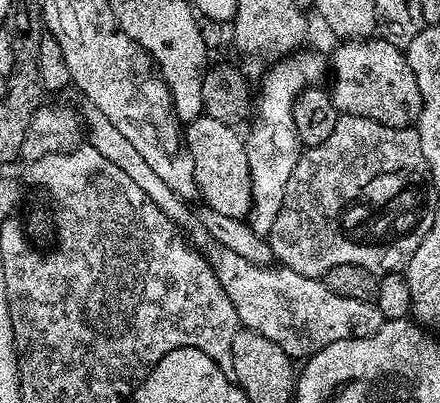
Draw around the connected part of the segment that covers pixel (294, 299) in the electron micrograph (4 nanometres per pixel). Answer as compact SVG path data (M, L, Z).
M87 105L84 108L81 115L85 120L86 142L93 149L97 149L97 153L101 153L105 161L113 161L113 165L117 165L121 173L126 173L132 181L137 181L137 185L141 185L153 205L157 205L161 213L168 215L176 227L184 232L192 230L190 238L194 246L205 248L207 261L215 271L217 281L221 281L225 297L233 301L233 309L246 330L261 333L261 337L269 337L269 341L281 345L281 349L285 349L285 353L292 360L303 361L315 352L325 349L325 345L333 345L333 341L365 339L385 321L374 303L337 297L337 293L333 293L319 279L306 279L301 273L293 273L293 269L282 265L251 264L232 250L223 248L221 244L209 242L205 229L196 224L192 208L175 195L173 189L169 189L169 185L165 185L165 181L157 177L157 173L153 173L145 157L137 153L136 147L115 128L113 121L109 121L105 113L93 106Z

